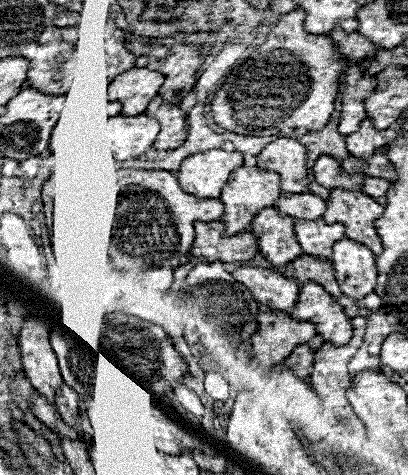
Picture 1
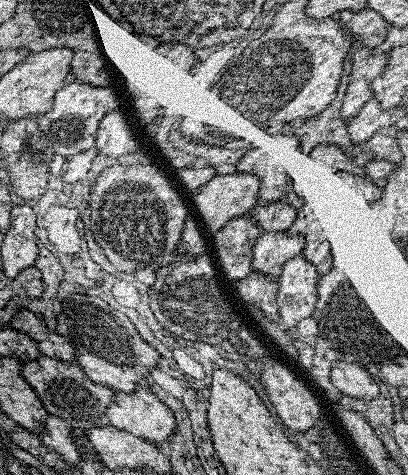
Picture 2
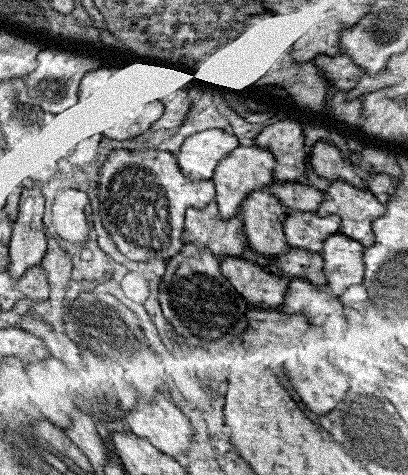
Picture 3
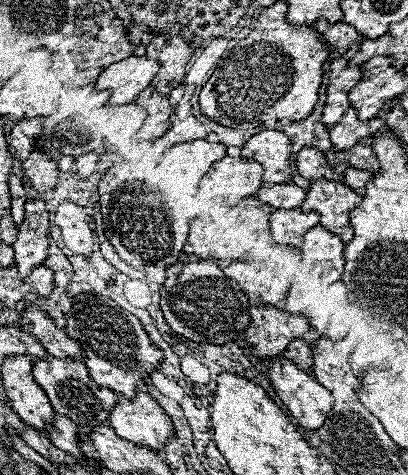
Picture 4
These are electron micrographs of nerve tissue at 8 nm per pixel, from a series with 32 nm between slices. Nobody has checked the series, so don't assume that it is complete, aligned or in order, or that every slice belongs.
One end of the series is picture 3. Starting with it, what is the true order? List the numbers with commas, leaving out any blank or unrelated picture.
3, 2, 4, 1

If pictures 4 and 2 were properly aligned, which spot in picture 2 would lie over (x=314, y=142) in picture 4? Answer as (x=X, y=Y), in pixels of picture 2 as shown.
(x=329, y=139)

